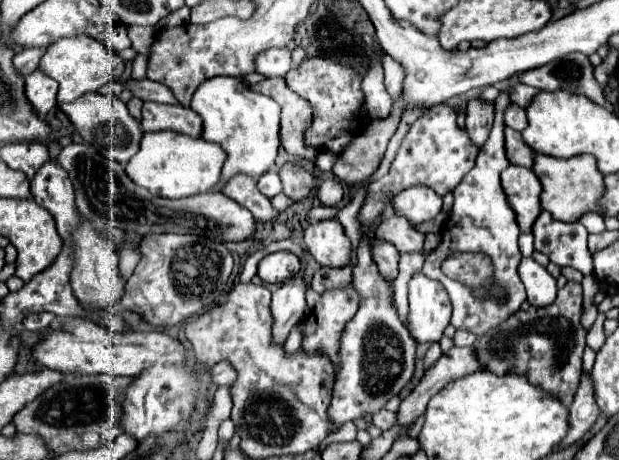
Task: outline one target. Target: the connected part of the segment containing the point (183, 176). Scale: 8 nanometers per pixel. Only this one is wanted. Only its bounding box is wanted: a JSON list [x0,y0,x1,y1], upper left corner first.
[126,131,226,199]

